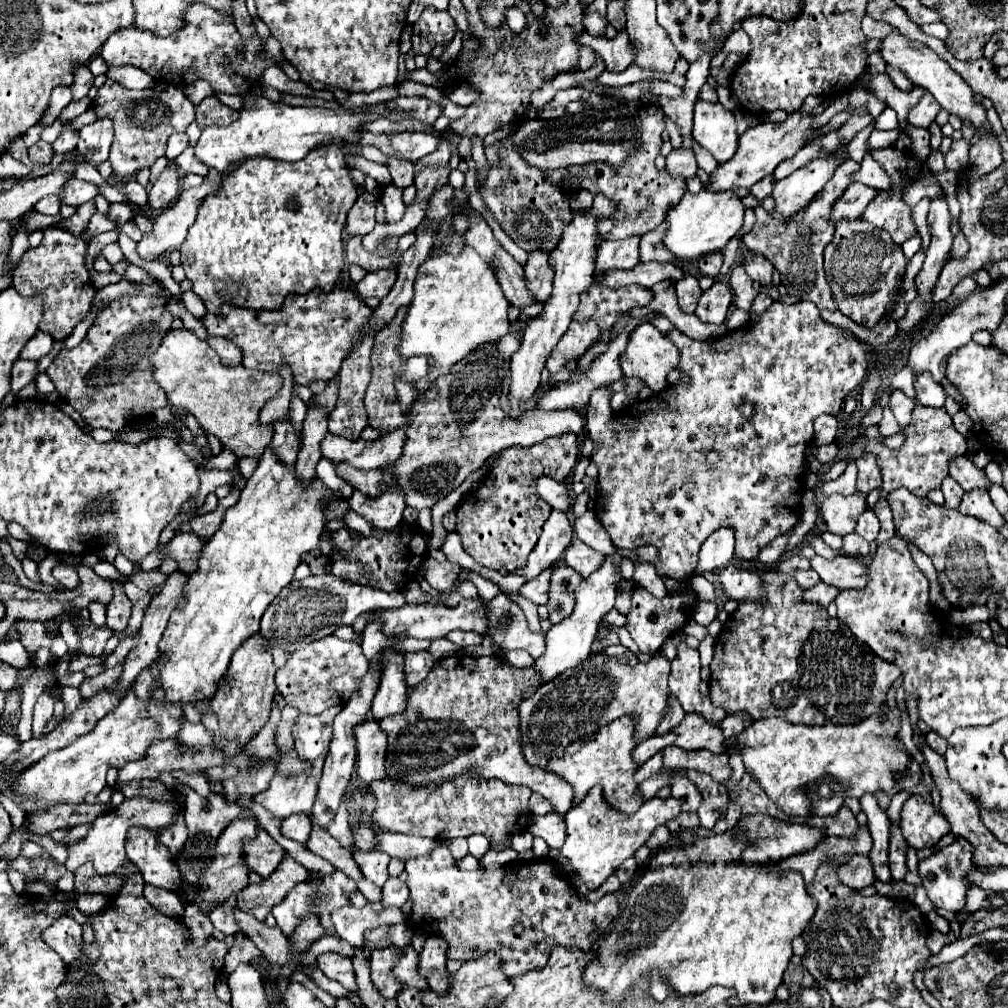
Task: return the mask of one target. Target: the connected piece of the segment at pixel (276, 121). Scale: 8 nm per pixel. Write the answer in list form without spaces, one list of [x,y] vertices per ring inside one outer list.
[[[251,92],[240,95],[245,102],[243,110],[239,112],[239,118],[229,124],[229,126],[209,126],[201,132],[201,138],[193,146],[195,158],[203,162],[209,168],[215,168],[219,172],[227,172],[229,166],[235,162],[243,162],[253,156],[267,156],[273,160],[283,160],[283,162],[295,162],[311,150],[311,146],[319,146],[319,142],[355,142],[355,132],[361,130],[361,124],[367,124],[375,120],[377,116],[385,116],[387,108],[385,104],[373,104],[369,106],[369,116],[363,114],[351,114],[349,110],[327,110],[327,108],[317,108],[317,106],[289,106],[281,102],[271,102],[265,96],[253,96]]]

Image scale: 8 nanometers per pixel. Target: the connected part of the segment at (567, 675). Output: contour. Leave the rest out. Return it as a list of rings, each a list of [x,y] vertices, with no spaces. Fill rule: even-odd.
[[[607,654],[587,656],[577,668],[571,668],[563,672],[559,678],[553,678],[545,682],[531,698],[521,700],[519,704],[519,718],[521,718],[521,750],[525,760],[531,766],[545,768],[547,762],[563,748],[567,748],[573,742],[591,740],[599,728],[609,724],[611,720],[617,720],[621,716],[629,716],[635,726],[635,744],[641,744],[643,740],[651,738],[659,718],[665,714],[667,708],[667,678],[669,678],[669,660],[663,654],[655,654],[647,664],[637,662],[637,666],[627,666],[621,658],[609,658]]]

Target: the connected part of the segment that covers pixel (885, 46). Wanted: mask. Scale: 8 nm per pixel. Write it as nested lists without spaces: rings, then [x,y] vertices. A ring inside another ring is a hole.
[[[897,28],[885,36],[881,40],[881,48],[879,54],[883,56],[883,60],[891,66],[897,68],[901,72],[905,72],[905,76],[915,84],[915,86],[923,86],[929,94],[933,94],[933,98],[941,104],[941,108],[945,108],[949,114],[957,114],[961,120],[969,120],[973,122],[975,128],[983,128],[983,134],[991,132],[991,126],[987,124],[987,116],[985,116],[985,108],[981,104],[977,104],[973,100],[973,92],[971,88],[959,78],[959,74],[955,74],[947,62],[943,62],[935,52],[931,52],[925,44],[915,42],[905,38]]]

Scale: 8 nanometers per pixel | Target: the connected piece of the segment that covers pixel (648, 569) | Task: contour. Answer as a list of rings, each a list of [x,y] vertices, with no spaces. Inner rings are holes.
[[[635,564],[635,574],[633,580],[643,586],[645,590],[649,590],[655,598],[665,598],[667,596],[667,588],[661,580],[661,576],[655,572],[653,566],[649,564]]]

